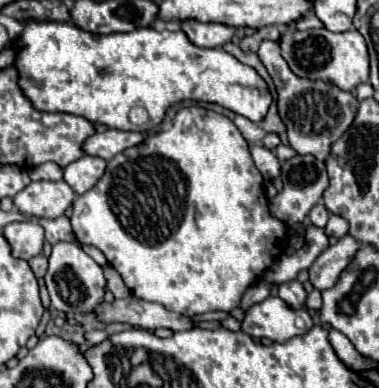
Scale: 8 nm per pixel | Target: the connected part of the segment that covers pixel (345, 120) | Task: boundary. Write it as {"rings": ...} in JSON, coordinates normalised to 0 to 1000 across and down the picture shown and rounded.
{"rings":[[[691,103],[681,124],[681,149],[702,170],[712,201],[723,206],[734,237],[734,258],[728,258],[734,294],[755,325],[760,371],[786,397],[823,397],[839,412],[860,412],[871,402],[871,376],[923,330],[929,309],[939,304],[939,284],[950,273],[939,242],[918,232],[897,232],[876,211],[813,206],[781,196],[739,139],[739,108]]]}

